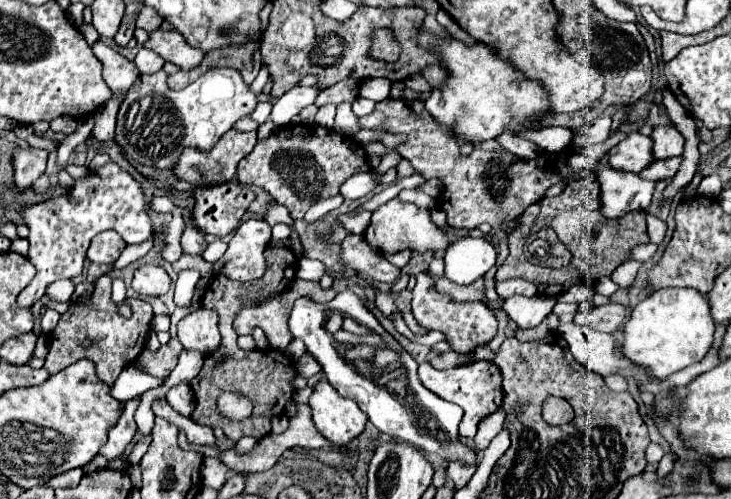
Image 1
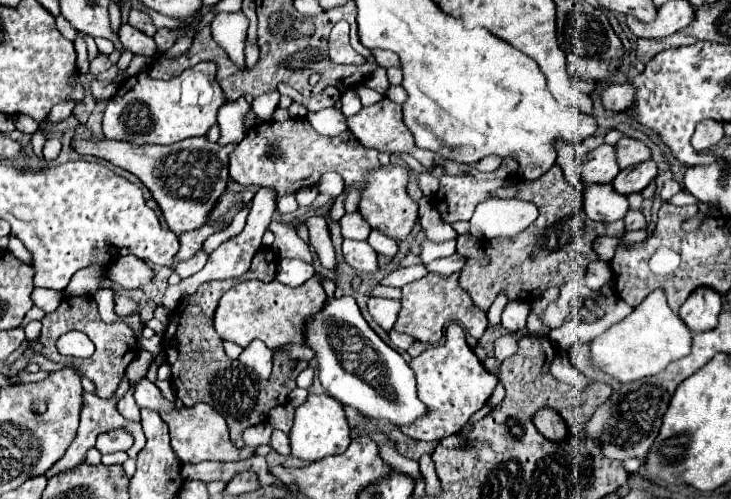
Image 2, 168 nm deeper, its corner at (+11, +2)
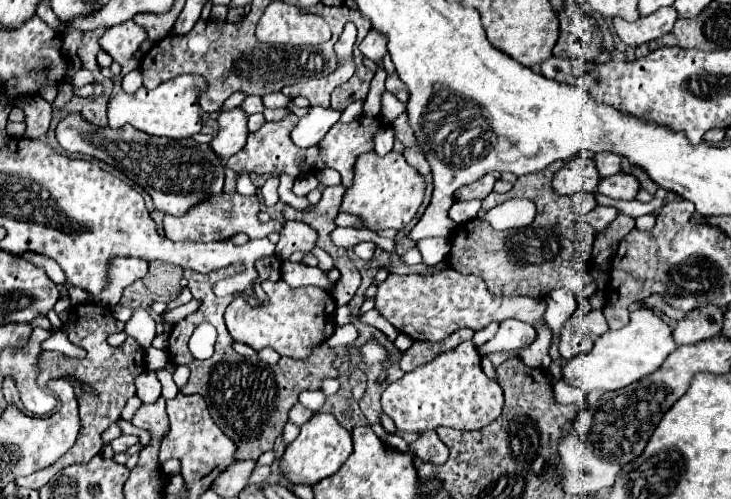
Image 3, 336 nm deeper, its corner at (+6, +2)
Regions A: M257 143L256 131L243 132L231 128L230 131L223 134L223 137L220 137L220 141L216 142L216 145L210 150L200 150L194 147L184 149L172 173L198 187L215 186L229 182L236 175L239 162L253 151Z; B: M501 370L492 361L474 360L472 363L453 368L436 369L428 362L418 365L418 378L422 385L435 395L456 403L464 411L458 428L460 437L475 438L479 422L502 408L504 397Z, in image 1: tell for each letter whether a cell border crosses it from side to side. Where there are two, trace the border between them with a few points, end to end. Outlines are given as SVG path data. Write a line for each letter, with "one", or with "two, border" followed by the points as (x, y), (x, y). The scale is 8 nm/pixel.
A: one
B: one

